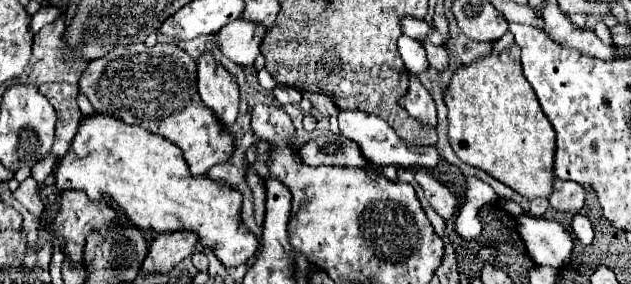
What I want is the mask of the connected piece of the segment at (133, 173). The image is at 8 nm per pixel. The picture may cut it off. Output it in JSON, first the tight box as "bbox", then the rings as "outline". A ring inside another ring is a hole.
{"bbox":[54,114,258,266],"outline":[[[92,114],[80,120],[80,130],[70,144],[70,150],[54,162],[54,186],[62,190],[82,190],[90,200],[102,202],[106,198],[114,200],[120,210],[134,222],[138,228],[152,228],[156,234],[160,232],[176,232],[188,230],[198,232],[200,242],[214,250],[218,260],[224,266],[244,264],[250,256],[254,256],[258,248],[258,240],[252,232],[248,232],[238,218],[238,206],[242,206],[242,194],[230,190],[224,184],[212,182],[208,176],[194,178],[182,158],[180,148],[172,142],[164,140],[158,134],[152,134],[140,126],[128,126],[122,120],[106,114]]]}

